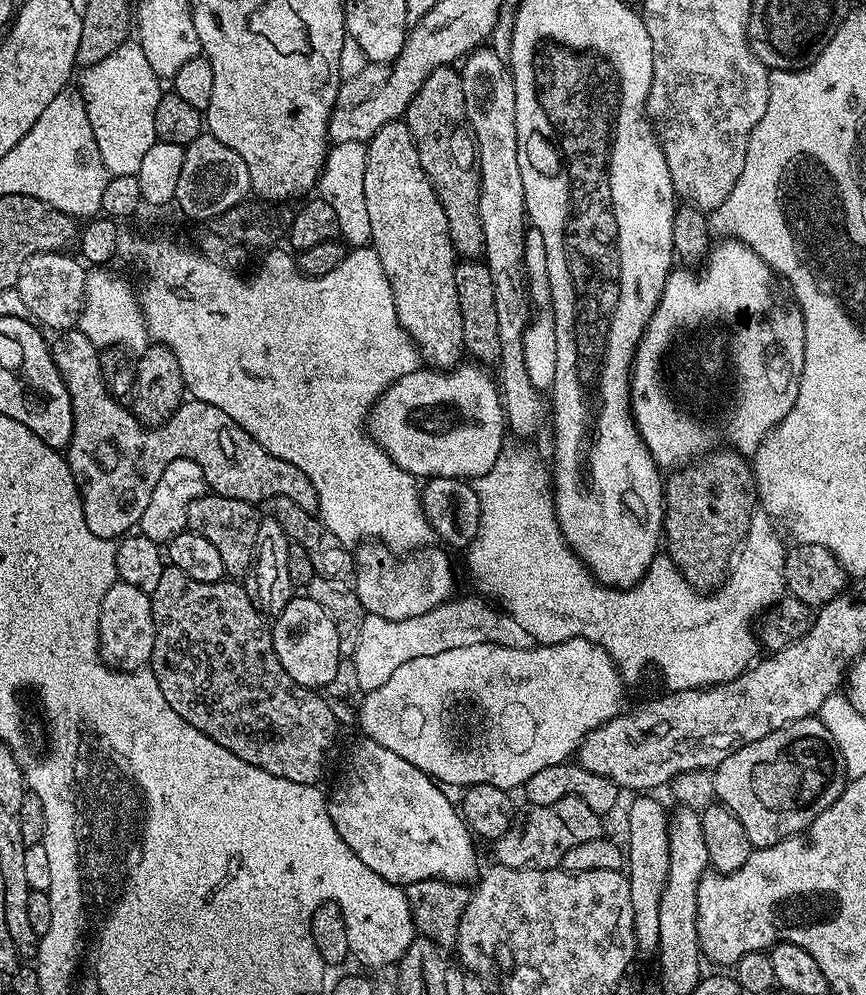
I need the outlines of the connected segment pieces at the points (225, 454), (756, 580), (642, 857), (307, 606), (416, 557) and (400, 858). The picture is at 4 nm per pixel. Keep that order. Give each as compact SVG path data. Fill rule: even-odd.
M64 330L57 336L60 337L50 344L52 357L56 369L64 373L66 390L72 403L72 437L66 449L66 459L82 498L84 524L90 526L90 534L98 534L100 540L109 542L129 535L139 525L142 510L146 510L150 494L154 494L154 486L158 486L158 478L162 478L162 470L166 470L170 462L183 459L198 463L204 481L215 495L238 498L254 505L259 505L260 500L271 501L277 496L285 496L298 502L302 510L310 513L317 511L318 494L314 490L314 482L310 482L310 478L306 478L294 462L274 458L270 450L254 442L254 438L250 438L250 434L246 434L246 430L242 430L230 414L218 410L218 406L210 406L210 402L188 398L165 424L145 427L125 405L124 408L120 405L123 403L117 397L106 390L106 382L102 382L100 352L94 343L79 330Z
M505 447L501 451L499 458L494 462L494 466L486 474L475 477L474 487L478 494L478 502L480 503L480 529L474 538L474 542L466 552L466 555L468 555L468 568L472 571L472 576L476 579L477 586L480 587L479 595L487 598L497 608L508 612L510 618L514 618L514 622L522 625L536 639L537 645L561 644L567 640L574 639L589 640L592 644L602 646L602 650L606 650L606 654L610 654L610 658L616 663L616 668L619 670L621 676L624 677L625 681L632 682L632 680L638 679L643 674L644 667L647 664L653 664L664 675L665 682L670 686L669 689L678 692L700 690L705 686L723 686L747 673L750 665L753 663L752 651L758 648L758 640L754 635L754 624L752 628L752 619L755 618L756 612L762 611L761 613L763 613L765 610L771 609L772 605L779 602L786 592L784 587L784 573L778 570L778 556L776 560L776 536L772 533L774 521L763 510L753 511L752 517L750 518L750 526L739 544L736 545L736 550L729 559L726 575L722 583L711 594L701 594L697 589L693 588L685 580L684 575L676 568L672 557L667 554L656 555L650 562L646 574L634 587L607 588L605 584L599 584L592 577L592 573L589 572L588 567L572 553L571 546L564 541L564 535L556 521L556 501L554 499L553 489L550 487L549 469L546 467L545 461L537 456L531 447Z
M638 794L628 808L628 844L626 875L634 913L634 936L637 951L653 955L658 950L659 913L662 892L669 874L669 813L650 794Z
M307 594L293 595L292 601L274 617L271 625L274 654L278 654L278 662L282 662L282 670L294 678L303 688L324 690L324 687L340 672L342 653L338 642L338 630L334 630L334 622L318 602L314 602Z
M379 542L361 543L354 552L354 587L365 613L391 621L405 621L447 603L453 597L454 570L447 556L449 553L443 547L436 547L440 546L425 546L398 557L392 549Z
M360 738L353 746L348 765L340 776L340 785L333 790L332 796L330 792L328 813L342 842L346 842L350 850L354 850L358 858L374 870L374 874L386 878L386 882L391 884L407 886L423 880L448 880L451 884L467 885L468 880L475 881L481 871L476 861L474 833L465 824L459 807L448 799L443 787L418 770L418 766L410 766L406 758L398 758L394 750L386 750L386 746L378 746L378 742L373 740Z

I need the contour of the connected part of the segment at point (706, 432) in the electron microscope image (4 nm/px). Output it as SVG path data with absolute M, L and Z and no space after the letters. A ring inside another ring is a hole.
M724 238L720 245L709 251L702 267L693 271L688 266L676 266L669 272L666 278L666 286L660 295L660 305L654 310L652 321L648 323L648 329L640 344L636 348L636 358L632 362L630 373L630 407L632 418L636 422L636 429L640 431L640 437L644 439L645 446L652 453L653 460L664 470L676 470L681 466L693 463L697 457L703 458L727 445L729 449L738 450L740 455L748 458L760 449L760 443L776 425L786 418L786 414L792 412L794 402L798 398L798 386L804 373L804 347L806 346L806 326L800 313L800 309L792 306L787 308L780 297L781 285L778 277L758 254L750 246L746 246L741 240Z

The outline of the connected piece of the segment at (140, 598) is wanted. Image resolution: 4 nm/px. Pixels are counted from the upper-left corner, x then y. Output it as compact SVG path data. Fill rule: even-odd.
M118 582L106 590L98 614L98 638L100 639L100 657L105 664L120 672L133 672L149 663L154 650L154 618L152 617L151 595L138 586Z

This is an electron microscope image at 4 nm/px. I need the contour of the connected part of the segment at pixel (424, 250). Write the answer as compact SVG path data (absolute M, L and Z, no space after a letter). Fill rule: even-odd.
M403 119L392 120L382 126L366 145L365 192L372 231L370 244L375 248L382 262L382 270L390 282L398 322L406 330L406 334L412 336L416 349L420 351L421 361L427 367L451 370L461 363L464 339L462 310L458 310L458 290L454 278L458 257L448 233L446 210L442 202L438 202L438 194L434 194L434 186L426 170L420 165L416 143Z

